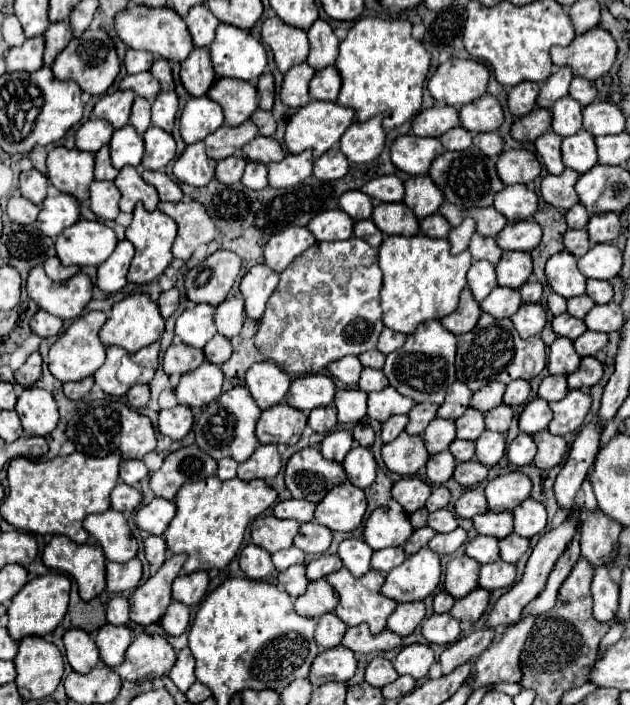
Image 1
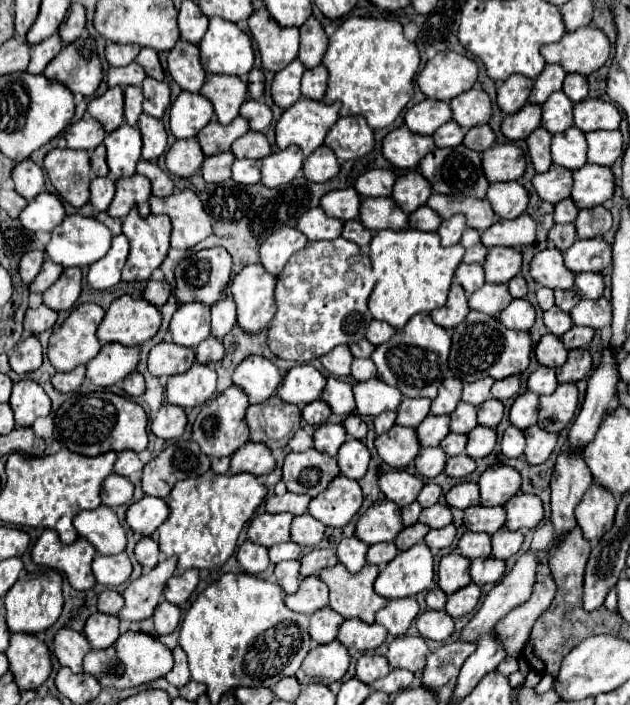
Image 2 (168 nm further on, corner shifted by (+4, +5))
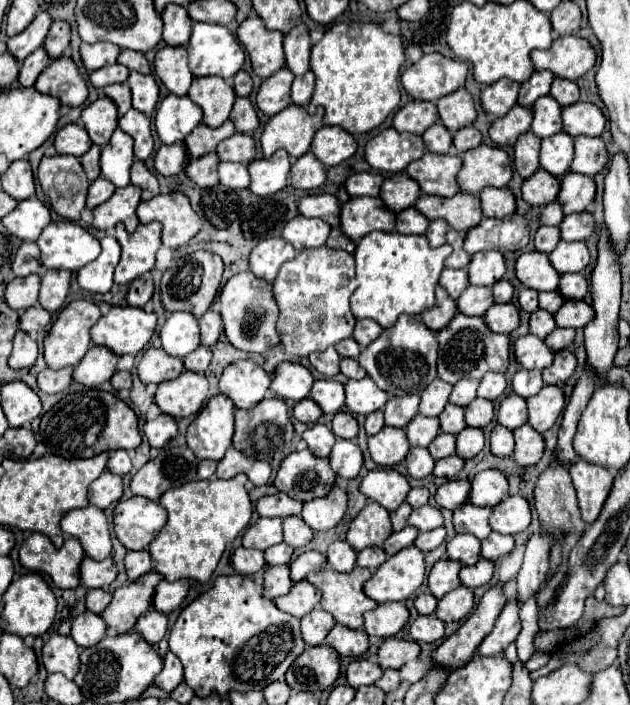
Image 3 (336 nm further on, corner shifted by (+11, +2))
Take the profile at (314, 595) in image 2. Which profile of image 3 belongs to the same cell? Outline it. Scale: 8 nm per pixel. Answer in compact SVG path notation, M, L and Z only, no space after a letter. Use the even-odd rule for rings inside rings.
M302 580L302 582L296 582L292 586L292 590L286 594L286 596L280 596L274 600L276 606L296 618L302 618L306 616L310 610L314 610L320 602L320 590L314 588L310 582Z

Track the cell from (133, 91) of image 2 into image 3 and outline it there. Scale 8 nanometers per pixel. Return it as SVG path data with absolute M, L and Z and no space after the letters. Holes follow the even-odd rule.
M126 82L124 84L110 84L108 88L102 88L102 92L114 100L114 104L118 106L118 116L124 116L132 108L130 90L128 90Z

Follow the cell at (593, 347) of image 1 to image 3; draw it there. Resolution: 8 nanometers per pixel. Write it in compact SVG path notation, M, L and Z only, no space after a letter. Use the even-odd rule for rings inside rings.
M554 328L552 334L548 338L544 338L544 342L552 352L558 352L558 350L564 350L572 344L574 334L576 334L574 328Z

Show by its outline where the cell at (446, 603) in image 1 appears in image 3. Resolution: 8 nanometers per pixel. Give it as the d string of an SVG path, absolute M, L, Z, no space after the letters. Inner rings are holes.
M422 592L414 600L414 608L418 610L418 614L434 614L436 604L438 604L438 600L430 592Z

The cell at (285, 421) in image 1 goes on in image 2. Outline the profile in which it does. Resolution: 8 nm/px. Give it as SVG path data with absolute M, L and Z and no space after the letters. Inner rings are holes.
M277 395L247 409L247 423L251 429L249 439L265 443L269 449L285 447L287 439L297 431L295 425L299 425L299 421L301 409L297 405L281 401Z

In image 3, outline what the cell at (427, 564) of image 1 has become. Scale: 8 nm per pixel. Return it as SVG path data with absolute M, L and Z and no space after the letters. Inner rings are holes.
M408 546L390 556L374 576L364 584L364 592L378 604L410 598L424 582L424 554L416 546Z

